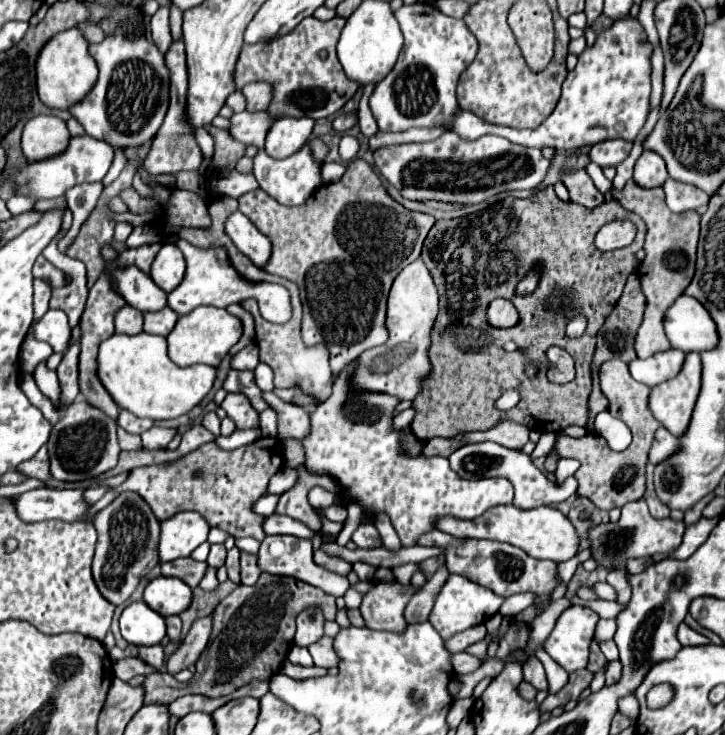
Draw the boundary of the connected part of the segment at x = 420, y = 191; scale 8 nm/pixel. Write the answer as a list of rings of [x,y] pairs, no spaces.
[[[448,131],[436,141],[404,143],[380,147],[374,151],[378,171],[412,201],[442,201],[474,205],[490,199],[502,191],[536,189],[544,179],[550,161],[542,157],[540,149],[510,143],[504,137],[484,135],[476,141],[462,141],[460,135]]]

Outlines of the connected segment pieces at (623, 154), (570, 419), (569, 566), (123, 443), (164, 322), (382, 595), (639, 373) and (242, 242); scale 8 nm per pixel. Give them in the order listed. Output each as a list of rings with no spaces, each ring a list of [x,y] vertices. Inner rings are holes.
[[[606,139],[606,141],[600,141],[592,147],[590,151],[590,159],[600,165],[600,167],[606,167],[606,165],[618,165],[620,161],[624,161],[628,157],[632,149],[632,143],[630,141],[624,141],[624,139]]]
[[[546,187],[528,199],[506,197],[478,213],[470,213],[458,219],[436,221],[436,225],[430,229],[424,241],[422,255],[420,255],[420,259],[430,269],[432,279],[438,287],[440,313],[436,317],[436,325],[432,327],[432,345],[430,345],[432,375],[428,375],[422,381],[422,389],[412,401],[412,409],[416,411],[416,415],[410,423],[410,429],[412,433],[416,433],[416,437],[420,437],[422,441],[430,441],[434,437],[450,439],[468,431],[486,431],[502,419],[518,421],[530,429],[534,427],[540,433],[544,431],[558,433],[560,429],[568,425],[586,427],[590,419],[590,409],[588,409],[588,395],[592,389],[590,363],[592,363],[592,355],[596,347],[596,333],[604,325],[604,319],[612,313],[616,301],[620,299],[626,277],[636,271],[638,259],[634,257],[634,253],[642,249],[644,235],[646,235],[644,221],[632,213],[632,221],[638,227],[638,233],[632,245],[606,251],[606,253],[598,251],[594,247],[594,235],[598,233],[602,225],[614,221],[616,217],[618,219],[630,217],[630,213],[622,209],[616,201],[608,201],[594,209],[586,209],[572,201],[568,203],[560,201],[554,189]],[[532,265],[544,265],[540,285],[528,297],[520,297],[516,295],[516,285],[524,275],[528,275],[528,269]],[[496,297],[510,299],[516,305],[520,313],[520,323],[514,329],[494,329],[486,323],[486,307]],[[576,313],[584,313],[588,317],[588,329],[580,339],[568,339],[564,333],[564,327],[566,327],[566,321]],[[506,341],[514,341],[520,349],[526,349],[526,353],[520,353],[520,349],[514,353],[506,353],[502,349]],[[550,345],[558,345],[572,355],[572,359],[576,361],[576,381],[558,385],[546,379],[544,361],[546,361],[546,349]],[[528,363],[538,363],[538,371],[534,379],[526,375]],[[508,389],[518,389],[522,395],[522,401],[510,411],[498,411],[494,407],[494,401]]]
[[[585,549],[582,552],[580,552],[578,555],[576,555],[574,558],[557,564],[558,567],[558,576],[559,576],[559,583],[568,583],[572,576],[574,575],[577,566],[580,563],[583,563],[587,559],[591,558],[592,553],[591,550]]]
[[[118,427],[118,445],[120,445],[120,449],[124,449],[124,451],[142,449],[140,435],[130,435],[130,433],[126,433],[122,427]]]
[[[164,307],[160,311],[150,311],[150,313],[144,313],[144,331],[166,337],[176,325],[176,321],[178,321],[178,315],[170,307]]]
[[[374,583],[364,595],[360,613],[368,629],[404,633],[407,622],[404,609],[416,591],[412,585],[402,587],[400,583]]]
[[[668,349],[668,351],[660,351],[656,355],[650,355],[646,359],[636,357],[634,361],[628,363],[628,369],[636,381],[640,381],[648,387],[654,387],[662,381],[676,377],[676,373],[680,371],[680,367],[684,363],[684,357],[686,355],[682,351]]]
[[[240,211],[232,213],[226,223],[224,223],[224,233],[232,239],[232,243],[240,249],[240,253],[244,253],[254,265],[262,267],[270,253],[272,253],[272,245],[268,241],[268,237],[264,237],[254,223],[244,217]]]

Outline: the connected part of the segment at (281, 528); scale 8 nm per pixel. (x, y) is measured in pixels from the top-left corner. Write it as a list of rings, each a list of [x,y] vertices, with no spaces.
[[[270,515],[264,519],[266,535],[294,535],[294,537],[312,539],[315,532],[306,527],[302,521],[284,515]]]

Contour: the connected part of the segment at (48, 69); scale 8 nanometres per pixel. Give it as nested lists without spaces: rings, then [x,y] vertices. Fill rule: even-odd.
[[[68,29],[52,41],[44,43],[44,49],[40,49],[40,57],[36,59],[36,89],[40,101],[52,109],[68,109],[70,105],[78,103],[86,97],[86,93],[92,89],[98,77],[96,61],[88,53],[88,43],[78,29]]]

